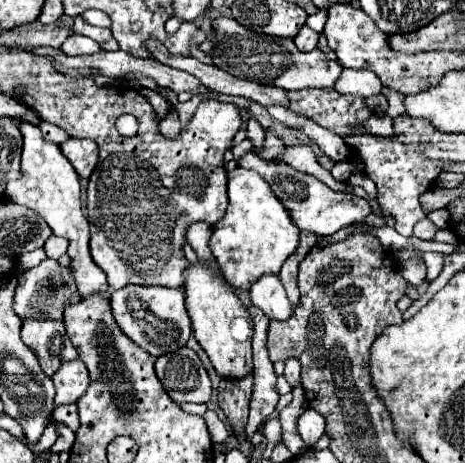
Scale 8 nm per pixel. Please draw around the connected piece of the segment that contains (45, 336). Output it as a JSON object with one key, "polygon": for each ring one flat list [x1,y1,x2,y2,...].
{"polygon":[[26,319,22,323,22,341,34,351,42,371,48,377,52,377,62,363,78,359,70,339,66,339,64,321]]}

